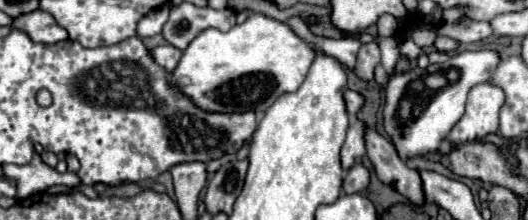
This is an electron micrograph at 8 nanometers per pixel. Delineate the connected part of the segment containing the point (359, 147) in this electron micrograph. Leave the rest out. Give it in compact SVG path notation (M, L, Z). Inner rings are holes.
M361 120L351 122L351 126L347 130L345 144L341 148L341 166L343 166L343 170L349 170L351 166L355 166L361 160L361 156L365 154L363 130L365 130L365 124Z

